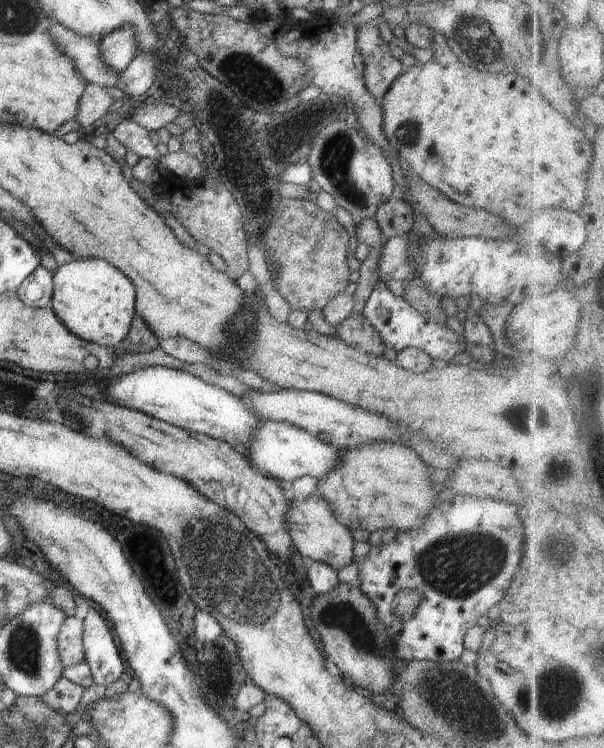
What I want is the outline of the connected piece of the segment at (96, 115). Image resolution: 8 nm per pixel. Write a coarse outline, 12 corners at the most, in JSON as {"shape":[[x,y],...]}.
{"shape":[[89,83],[75,120],[90,127],[109,114],[114,98]]}

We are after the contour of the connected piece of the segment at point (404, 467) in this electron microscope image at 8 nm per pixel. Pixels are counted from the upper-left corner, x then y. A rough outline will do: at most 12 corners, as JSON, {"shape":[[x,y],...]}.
{"shape":[[390,442],[340,449],[316,479],[351,530],[421,528],[430,466]]}

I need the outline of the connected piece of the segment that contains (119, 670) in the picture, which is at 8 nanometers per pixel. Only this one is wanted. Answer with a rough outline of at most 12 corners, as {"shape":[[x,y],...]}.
{"shape":[[96,610],[83,619],[83,650],[96,685],[124,677],[120,648]]}

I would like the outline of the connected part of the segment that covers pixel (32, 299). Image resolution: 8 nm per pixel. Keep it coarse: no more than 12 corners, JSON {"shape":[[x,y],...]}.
{"shape":[[37,267],[16,292],[23,304],[49,309],[53,272]]}

